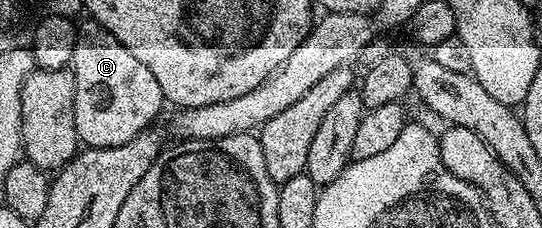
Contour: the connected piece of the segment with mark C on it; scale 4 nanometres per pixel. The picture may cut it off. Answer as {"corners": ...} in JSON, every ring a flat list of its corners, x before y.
{"corners":[[92,18,80,21,71,67,75,74,75,130,85,148,114,148,131,142,152,125,149,123,160,114,161,104,166,103,151,70]]}

